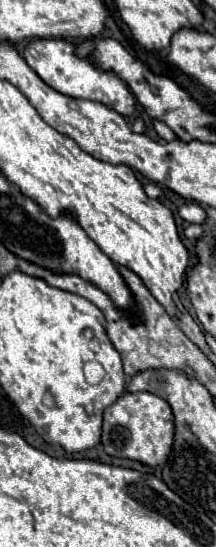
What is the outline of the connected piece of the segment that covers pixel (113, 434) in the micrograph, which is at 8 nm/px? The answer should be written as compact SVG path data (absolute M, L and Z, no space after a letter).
M125 392L105 410L101 444L109 456L139 460L147 466L165 464L175 438L175 422L171 406L151 392Z

